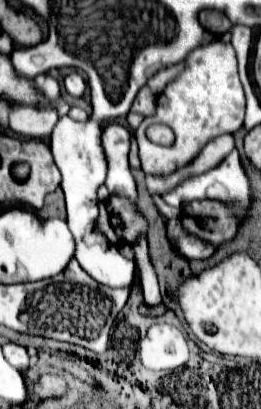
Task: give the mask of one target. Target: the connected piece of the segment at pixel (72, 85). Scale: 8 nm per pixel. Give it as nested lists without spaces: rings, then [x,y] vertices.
[[[73,71],[73,73],[69,73],[69,75],[65,77],[65,89],[67,89],[67,93],[73,95],[73,97],[83,97],[83,93],[85,93],[85,89],[87,89],[87,83],[85,83],[83,75],[79,75],[77,71]]]

